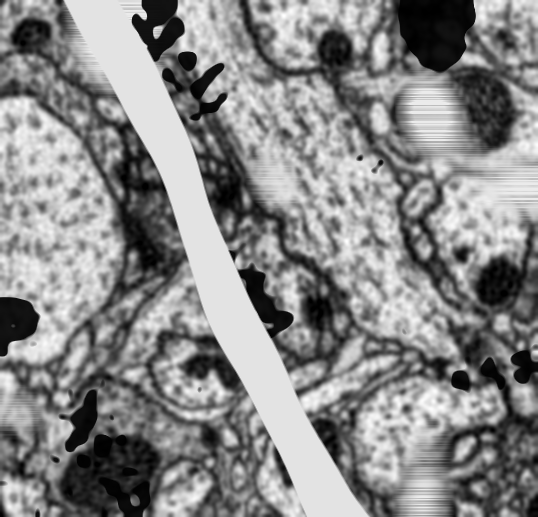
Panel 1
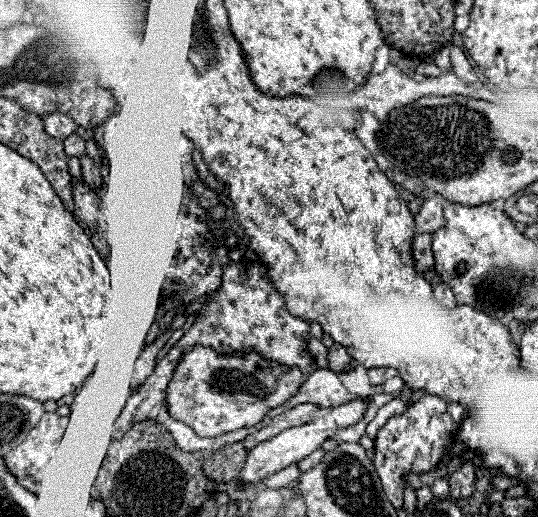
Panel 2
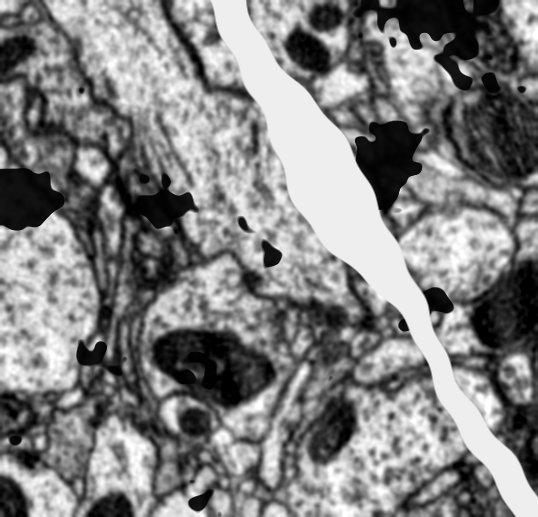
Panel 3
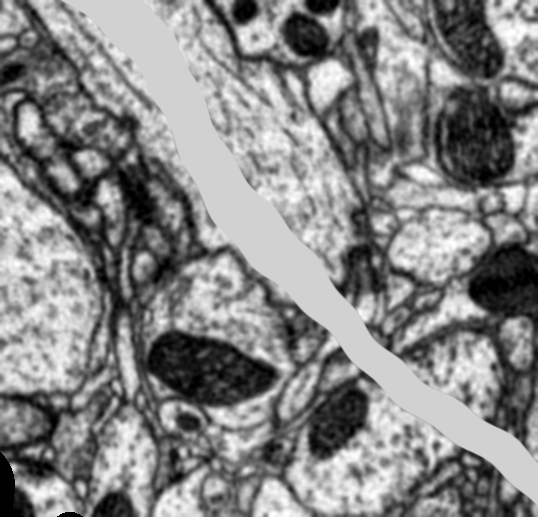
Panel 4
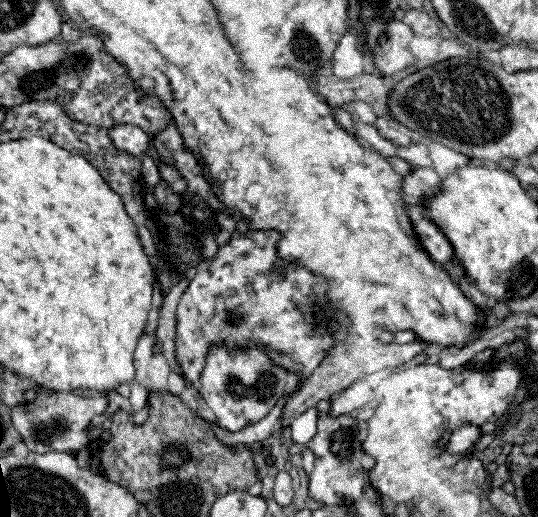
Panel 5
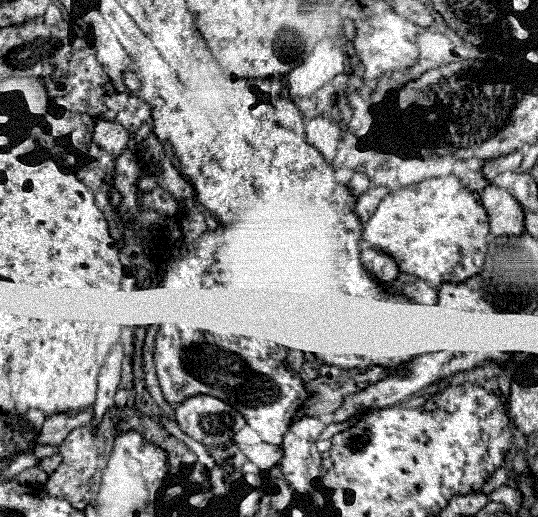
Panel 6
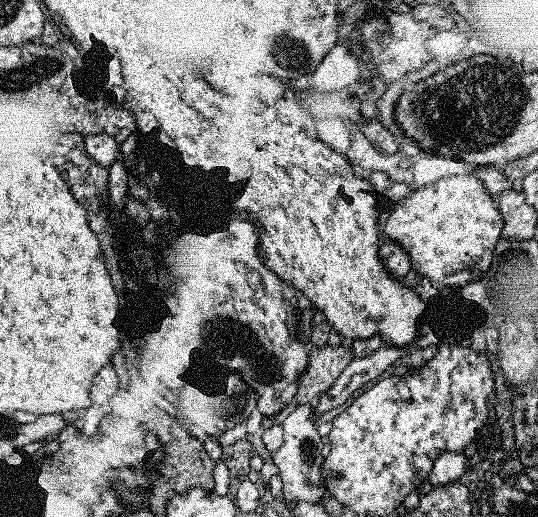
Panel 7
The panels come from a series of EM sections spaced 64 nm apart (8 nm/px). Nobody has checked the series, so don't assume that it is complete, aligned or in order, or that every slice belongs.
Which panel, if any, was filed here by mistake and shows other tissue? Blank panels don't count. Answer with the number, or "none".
none

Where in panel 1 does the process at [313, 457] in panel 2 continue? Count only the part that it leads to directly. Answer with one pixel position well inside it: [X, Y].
[258, 445]

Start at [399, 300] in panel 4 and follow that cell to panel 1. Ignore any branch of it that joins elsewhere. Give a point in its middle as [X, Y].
[422, 245]

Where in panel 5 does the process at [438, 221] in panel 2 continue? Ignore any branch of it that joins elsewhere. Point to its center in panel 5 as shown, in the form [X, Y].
[425, 181]

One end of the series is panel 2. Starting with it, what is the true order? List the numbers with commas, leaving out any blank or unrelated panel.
2, 1, 5, 7, 6, 3, 4

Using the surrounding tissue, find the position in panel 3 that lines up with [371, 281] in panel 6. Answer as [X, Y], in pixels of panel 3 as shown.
[367, 304]

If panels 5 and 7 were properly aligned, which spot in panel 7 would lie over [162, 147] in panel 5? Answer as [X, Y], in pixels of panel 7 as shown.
[127, 152]

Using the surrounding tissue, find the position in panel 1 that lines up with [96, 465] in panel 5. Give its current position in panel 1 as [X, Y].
[11, 452]

